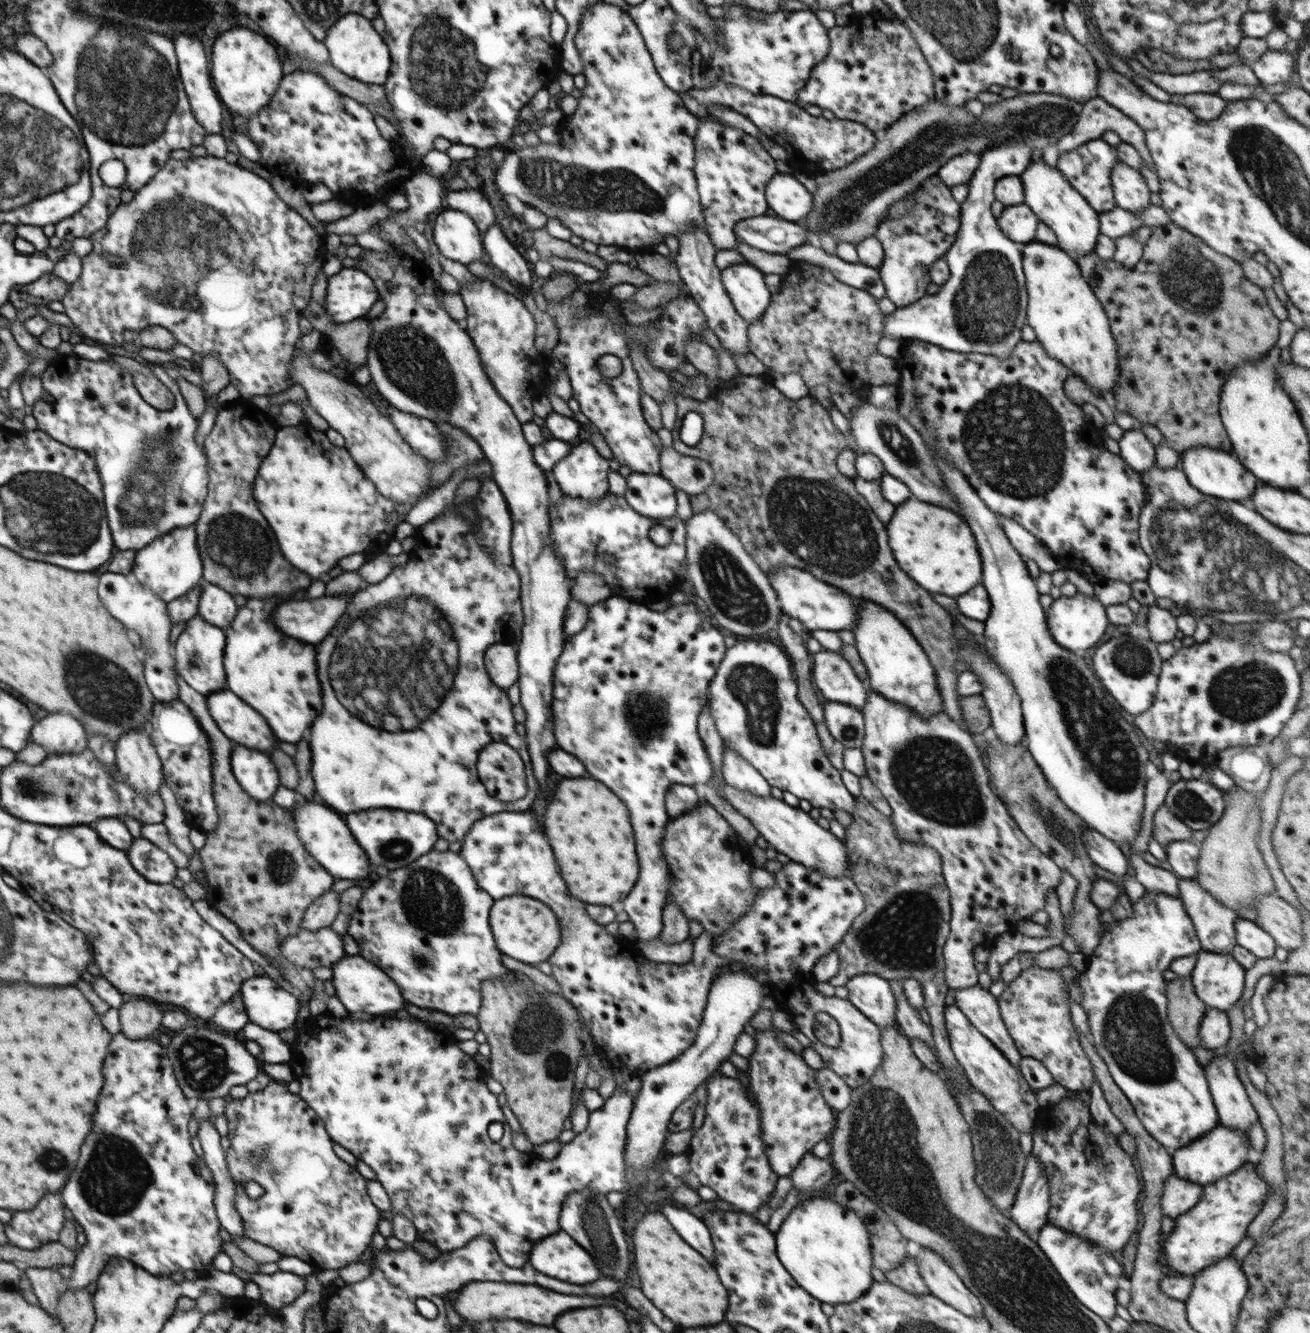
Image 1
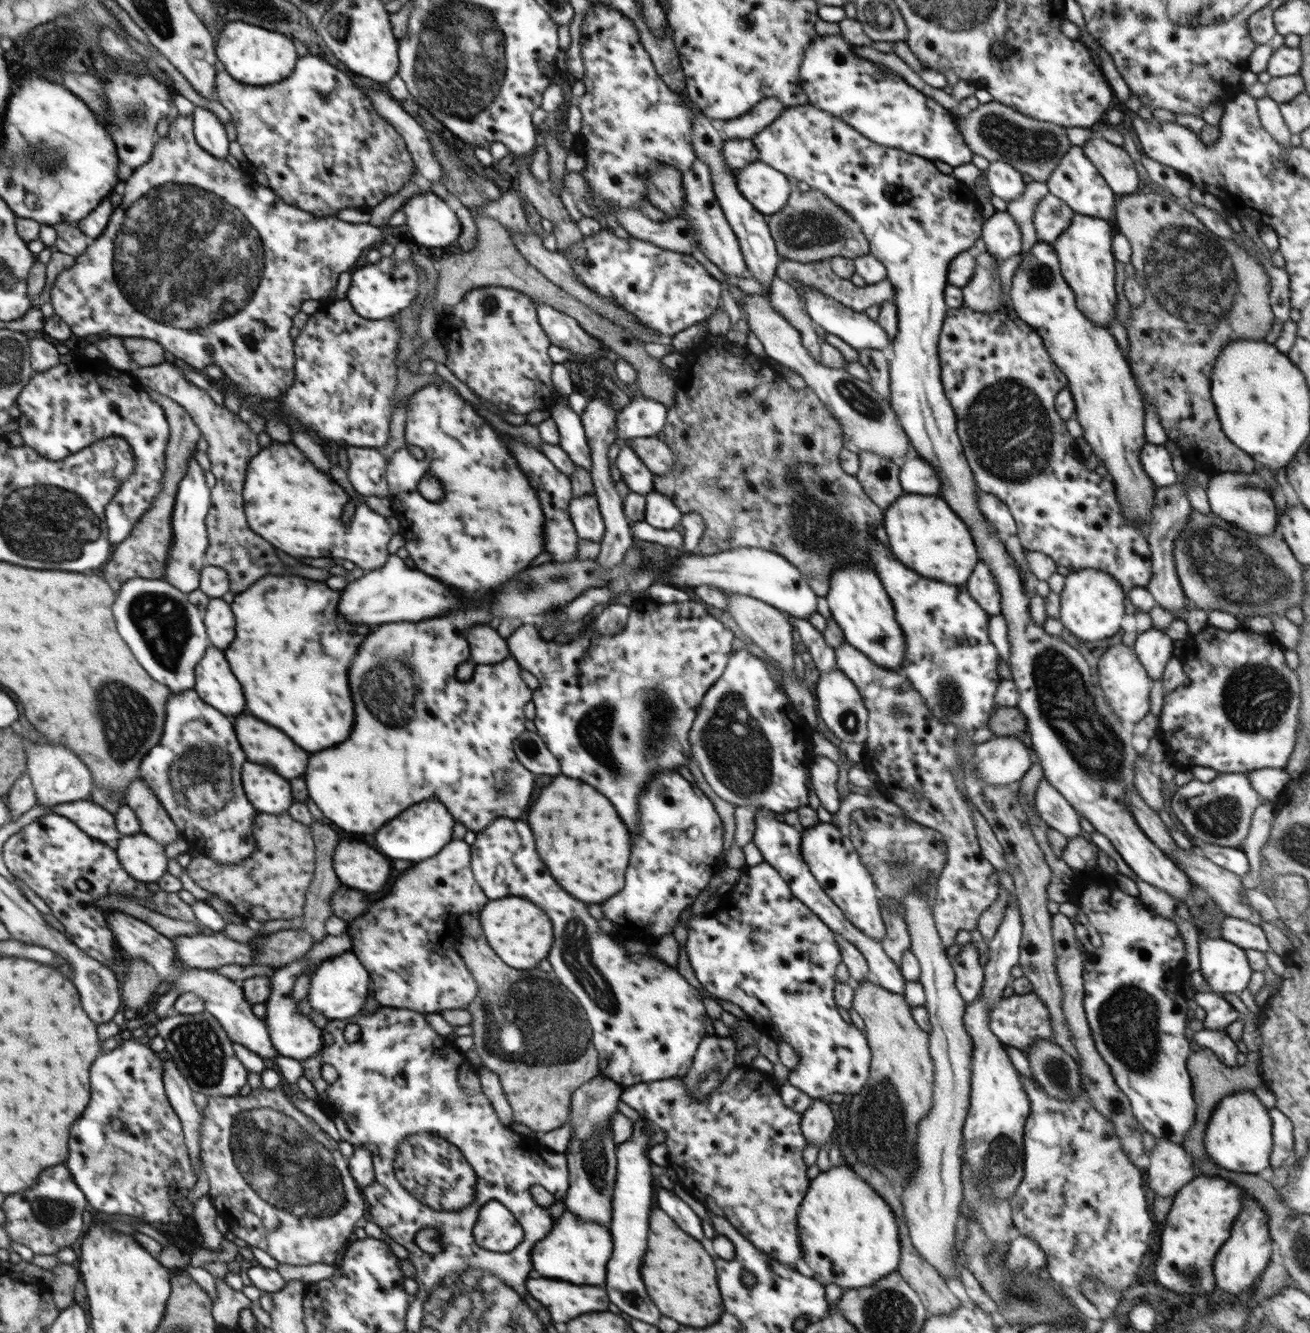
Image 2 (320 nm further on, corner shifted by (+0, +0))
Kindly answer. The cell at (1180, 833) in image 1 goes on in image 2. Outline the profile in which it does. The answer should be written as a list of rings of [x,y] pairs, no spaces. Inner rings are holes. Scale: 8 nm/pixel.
[[[1139,755],[1135,762],[1134,786],[1139,790],[1138,796],[1156,812],[1164,809],[1162,781],[1152,772],[1152,762]]]

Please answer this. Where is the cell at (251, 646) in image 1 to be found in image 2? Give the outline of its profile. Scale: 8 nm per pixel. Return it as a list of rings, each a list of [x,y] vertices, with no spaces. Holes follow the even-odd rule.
[[[264,576],[264,578],[254,582],[248,590],[244,590],[244,592],[236,595],[230,603],[235,616],[236,634],[232,646],[224,652],[224,656],[228,658],[234,676],[240,680],[240,684],[244,688],[244,696],[246,696],[246,704],[248,704],[250,712],[256,718],[260,718],[260,720],[264,720],[264,722],[280,728],[282,732],[286,732],[306,752],[320,752],[320,750],[326,750],[330,746],[336,746],[336,744],[344,742],[350,736],[352,726],[354,726],[354,702],[352,702],[350,686],[348,686],[348,664],[352,663],[359,645],[364,642],[364,639],[371,633],[374,626],[354,624],[343,619],[337,611],[338,602],[340,602],[340,592],[328,588],[324,582],[314,582],[314,580],[298,578],[298,576]]]

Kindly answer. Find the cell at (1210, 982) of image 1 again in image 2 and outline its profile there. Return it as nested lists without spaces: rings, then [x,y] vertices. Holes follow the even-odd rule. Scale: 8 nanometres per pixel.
[[[1202,936],[1199,941],[1199,969],[1208,990],[1217,995],[1237,993],[1244,996],[1253,972],[1246,951],[1221,936]]]

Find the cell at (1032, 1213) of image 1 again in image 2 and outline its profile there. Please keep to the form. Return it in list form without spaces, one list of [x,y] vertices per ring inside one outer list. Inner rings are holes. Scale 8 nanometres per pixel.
[[[1023,1234],[1010,1242],[1010,1248],[1005,1255],[1005,1268],[1012,1272],[1025,1270],[1038,1272],[1046,1264],[1046,1254],[1038,1243]]]

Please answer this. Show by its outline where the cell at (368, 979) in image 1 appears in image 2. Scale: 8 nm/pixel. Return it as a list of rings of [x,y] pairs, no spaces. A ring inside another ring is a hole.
[[[351,951],[322,961],[311,974],[308,987],[307,997],[312,1012],[322,1014],[329,1020],[344,1020],[361,1014],[370,995],[370,979],[369,972]]]

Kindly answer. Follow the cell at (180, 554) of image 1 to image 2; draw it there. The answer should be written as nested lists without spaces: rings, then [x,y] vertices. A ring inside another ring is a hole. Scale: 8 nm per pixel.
[[[194,457],[189,458],[189,465],[177,488],[177,498],[174,508],[173,540],[168,552],[169,564],[167,564],[166,575],[162,580],[174,585],[174,588],[189,594],[198,589],[201,570],[205,567],[205,554],[209,546],[208,532],[205,524],[206,516],[210,508],[211,489],[206,485],[204,470],[200,467]]]

